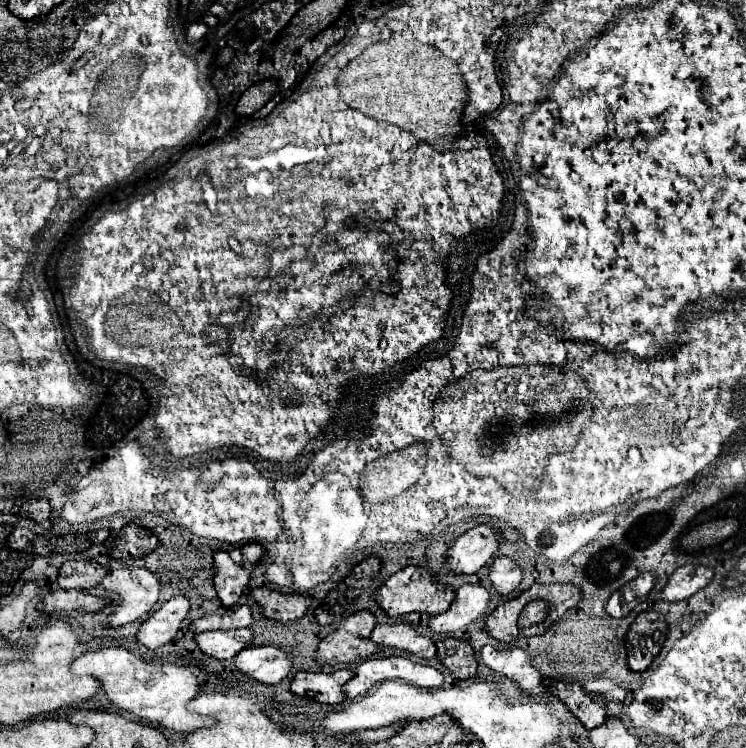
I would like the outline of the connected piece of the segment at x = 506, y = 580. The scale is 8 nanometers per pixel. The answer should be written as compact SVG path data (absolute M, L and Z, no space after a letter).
M498 556L492 566L490 566L490 580L492 580L492 586L502 594L510 594L512 590L516 590L522 582L522 568L508 556Z

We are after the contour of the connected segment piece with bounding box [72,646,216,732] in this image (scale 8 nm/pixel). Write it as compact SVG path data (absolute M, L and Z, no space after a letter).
M112 646L96 652L86 652L84 656L76 658L72 664L72 672L76 672L78 676L90 674L98 678L114 706L124 708L138 718L156 722L170 730L194 732L198 728L210 728L212 724L216 724L214 718L188 710L188 704L200 694L200 682L190 666L152 664L152 662L146 662L144 658L134 656L122 646Z

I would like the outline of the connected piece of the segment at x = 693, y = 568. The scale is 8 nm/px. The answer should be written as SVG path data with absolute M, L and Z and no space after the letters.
M684 564L680 566L668 580L668 584L662 590L662 598L668 602L678 602L678 600L686 600L692 594L704 590L712 578L714 578L716 570L710 566L696 566L696 564Z

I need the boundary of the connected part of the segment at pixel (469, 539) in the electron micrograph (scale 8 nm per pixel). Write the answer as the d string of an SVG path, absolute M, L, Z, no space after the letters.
M490 524L474 526L462 534L448 550L448 566L456 574L476 574L484 564L490 564L498 556L502 534Z

